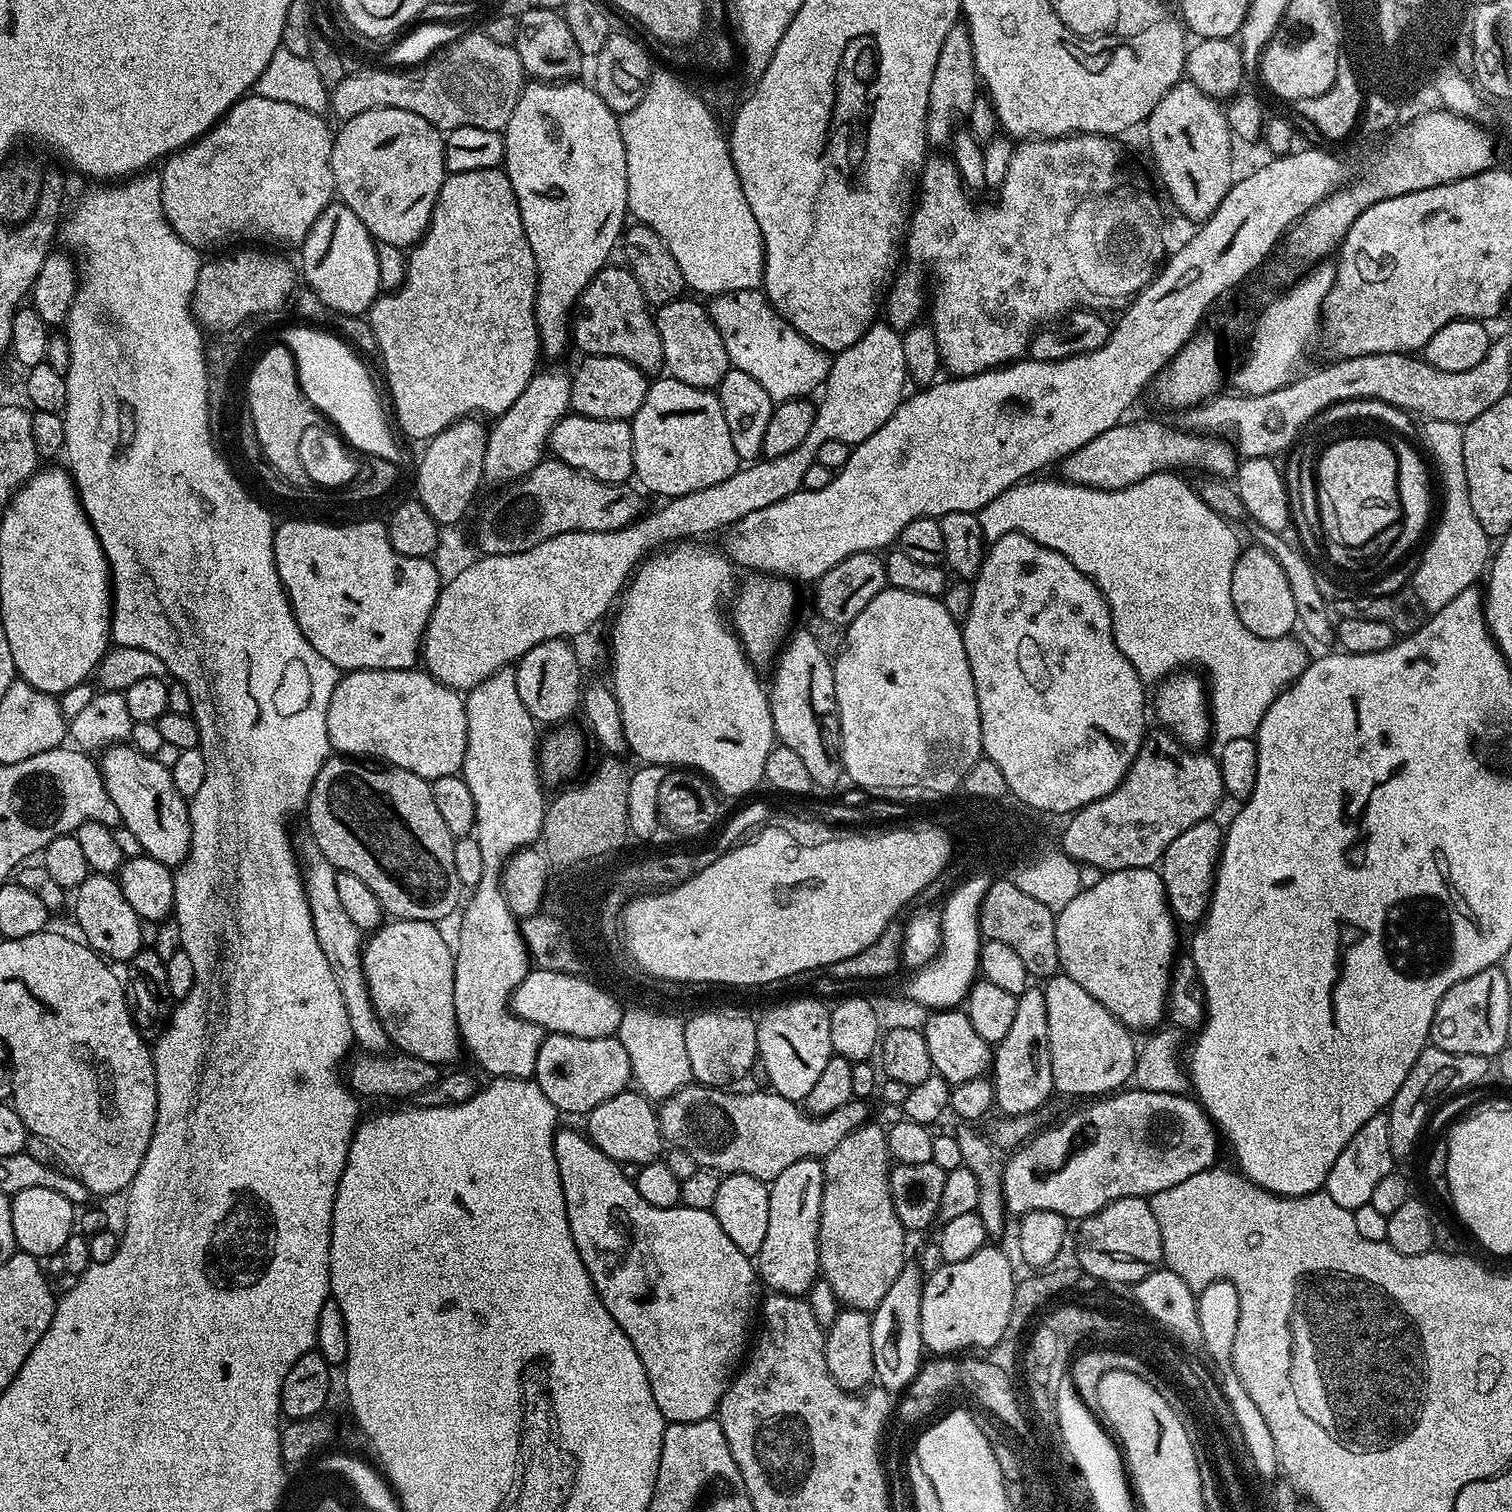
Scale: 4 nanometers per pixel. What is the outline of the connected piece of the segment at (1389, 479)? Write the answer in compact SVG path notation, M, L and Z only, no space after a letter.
M1348 436L1345 440L1336 440L1324 453L1317 459L1314 464L1315 480L1323 499L1328 499L1328 504L1332 507L1332 512L1336 515L1336 533L1338 539L1346 546L1360 547L1363 543L1374 538L1379 531L1386 530L1392 523L1400 519L1400 495L1398 494L1398 474L1396 473L1396 449L1391 443L1387 444L1384 440L1379 440L1376 436Z

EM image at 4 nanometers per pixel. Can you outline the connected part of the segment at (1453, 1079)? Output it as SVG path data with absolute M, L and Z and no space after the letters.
M1427 1047L1414 1062L1410 1074L1406 1074L1406 1082L1398 1086L1398 1094L1394 1094L1390 1107L1387 1109L1388 1125L1390 1126L1390 1150L1393 1157L1408 1156L1424 1123L1428 1120L1428 1111L1439 1096L1448 1091L1460 1092L1463 1088L1472 1088L1480 1084L1488 1076L1489 1057L1478 1054L1450 1054L1441 1048Z

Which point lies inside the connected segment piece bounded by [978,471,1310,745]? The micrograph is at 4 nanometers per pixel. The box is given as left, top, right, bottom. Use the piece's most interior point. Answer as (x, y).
(1163, 560)

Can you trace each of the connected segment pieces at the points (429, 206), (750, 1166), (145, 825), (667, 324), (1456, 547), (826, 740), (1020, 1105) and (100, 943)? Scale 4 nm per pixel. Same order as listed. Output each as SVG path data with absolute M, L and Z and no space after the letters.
M375 108L339 125L332 142L336 196L366 226L373 240L411 249L424 236L446 175L444 136L410 110Z
M691 1082L677 1090L659 1105L660 1132L665 1145L682 1150L694 1158L697 1169L707 1169L715 1174L750 1174L771 1182L782 1174L782 1170L794 1166L794 1162L823 1158L854 1130L869 1123L869 1101L864 1098L847 1100L838 1110L830 1110L825 1116L810 1116L802 1111L801 1105L794 1100L787 1100L771 1090L752 1090L756 1092L732 1092L723 1087L708 1087Z
M124 742L103 749L101 756L104 757L99 757L98 763L100 772L104 776L106 794L110 794L114 806L118 806L122 827L133 832L134 838L138 838L138 842L142 842L144 855L169 866L183 864L184 859L188 856L188 851L192 849L189 801L176 789L171 768L162 766L162 762L158 762L155 756L140 753L138 749Z
M688 299L661 304L655 309L658 334L662 338L664 368L667 375L678 382L686 382L686 386L716 390L730 367L726 346L722 346L722 334L718 334L718 326L712 321L707 307L699 299Z
M1424 420L1422 436L1428 447L1427 455L1432 455L1431 463L1440 469L1440 476L1444 479L1444 509L1440 512L1440 521L1431 529L1426 543L1423 545L1424 557L1412 576L1410 587L1418 594L1422 606L1429 613L1440 612L1446 602L1458 598L1462 590L1473 587L1476 579L1485 575L1490 564L1490 538L1482 530L1474 509L1470 506L1470 490L1466 486L1466 462L1462 462L1462 438L1464 429L1454 422L1441 420Z
M796 632L785 639L775 661L772 688L767 689L768 705L776 740L785 744L806 766L817 789L842 780L840 763L840 715L836 709L834 664L812 632Z
M1030 986L1021 996L1016 997L1014 1023L1006 1038L1002 1038L994 1048L990 1076L992 1088L996 1091L995 1107L1001 1108L1004 1116L1031 1116L1039 1113L1039 1108L1054 1096L1049 1034L1044 989Z
M90 874L74 889L76 896L76 920L80 923L79 935L83 937L93 952L99 952L109 961L132 961L145 943L140 915L126 902L119 879L112 876Z

